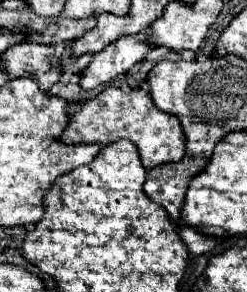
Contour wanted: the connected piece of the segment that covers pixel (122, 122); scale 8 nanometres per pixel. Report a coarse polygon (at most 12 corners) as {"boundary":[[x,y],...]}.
{"boundary":[[107,87],[59,141],[129,139],[145,169],[181,161],[185,135],[149,93]]}

